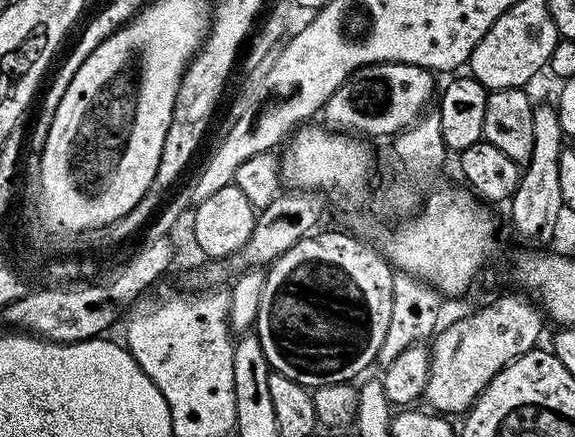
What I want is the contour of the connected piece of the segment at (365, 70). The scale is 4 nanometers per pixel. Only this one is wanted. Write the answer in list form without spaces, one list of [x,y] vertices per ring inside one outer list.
[[[375,63],[358,68],[338,90],[332,94],[330,101],[322,108],[323,122],[337,133],[351,133],[357,137],[372,137],[368,135],[395,136],[406,127],[412,126],[417,119],[425,114],[428,102],[433,102],[437,90],[433,72],[427,67],[406,65],[405,63]]]

